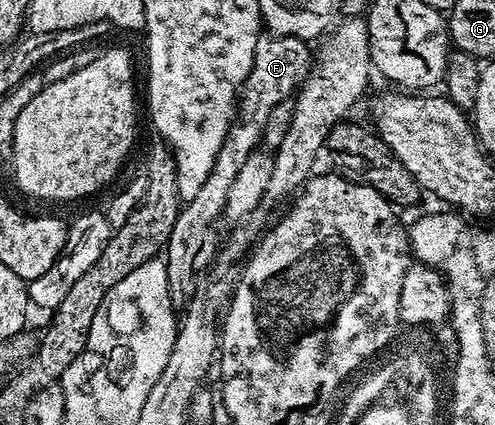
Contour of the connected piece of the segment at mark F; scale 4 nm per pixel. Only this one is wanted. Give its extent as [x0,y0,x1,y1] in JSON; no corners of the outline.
[166,33,314,308]

